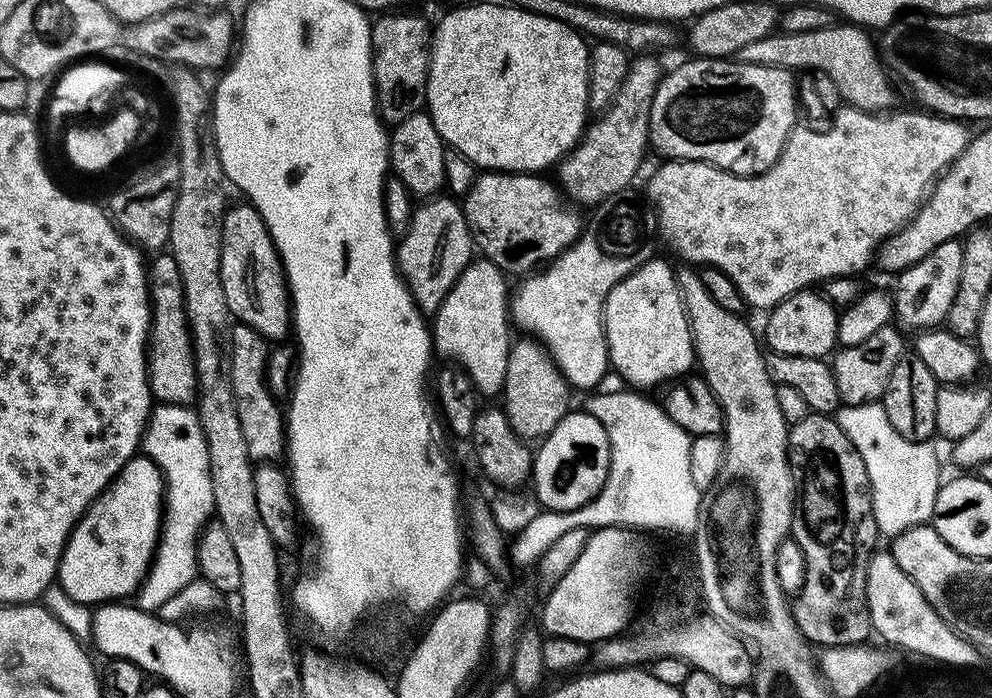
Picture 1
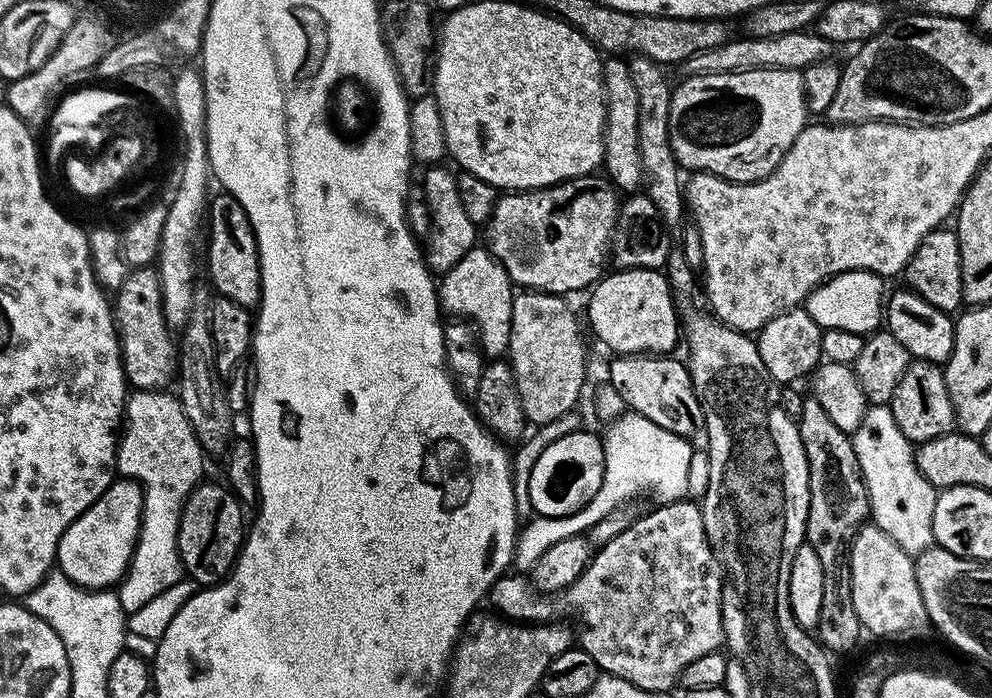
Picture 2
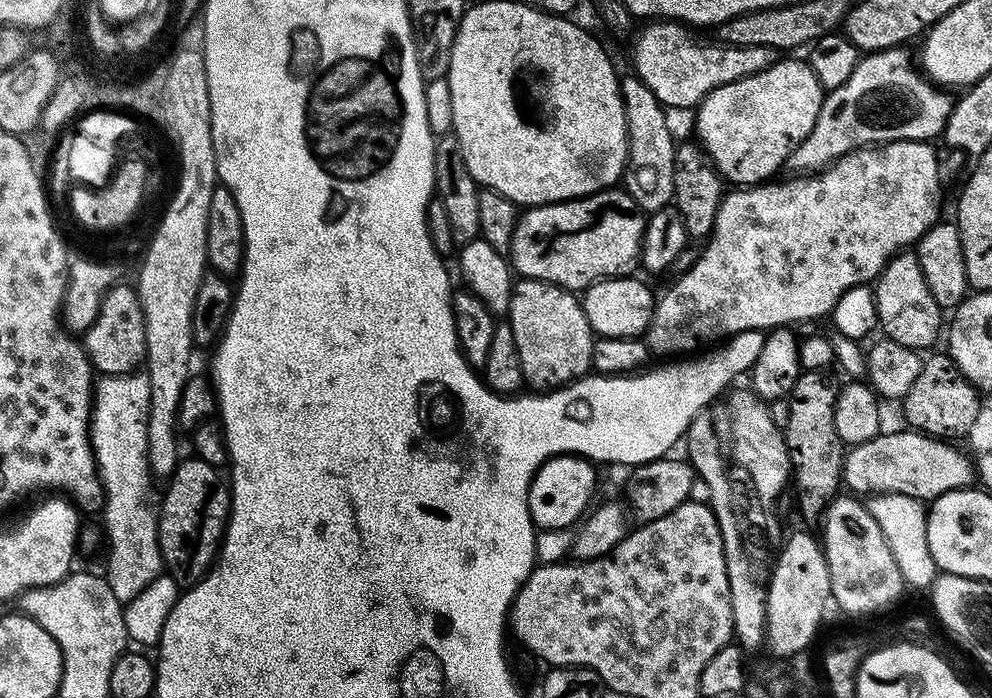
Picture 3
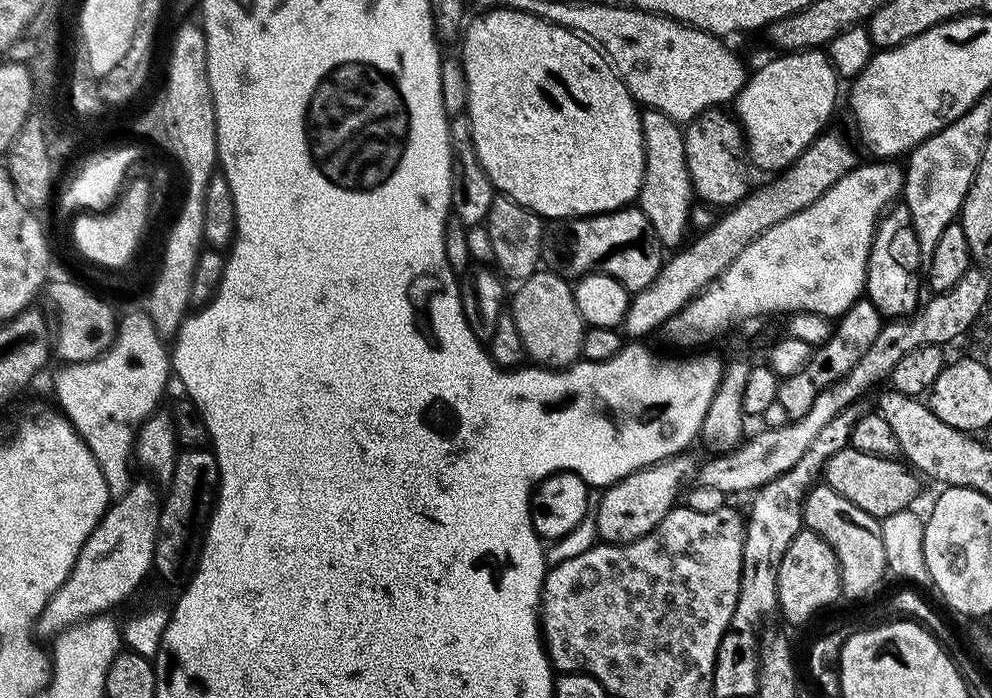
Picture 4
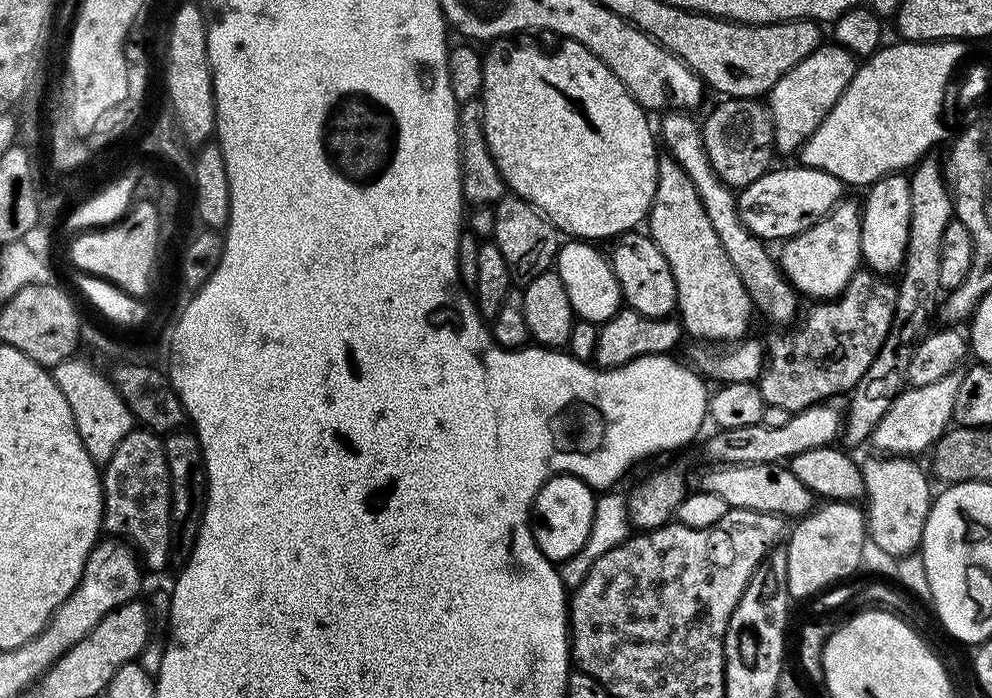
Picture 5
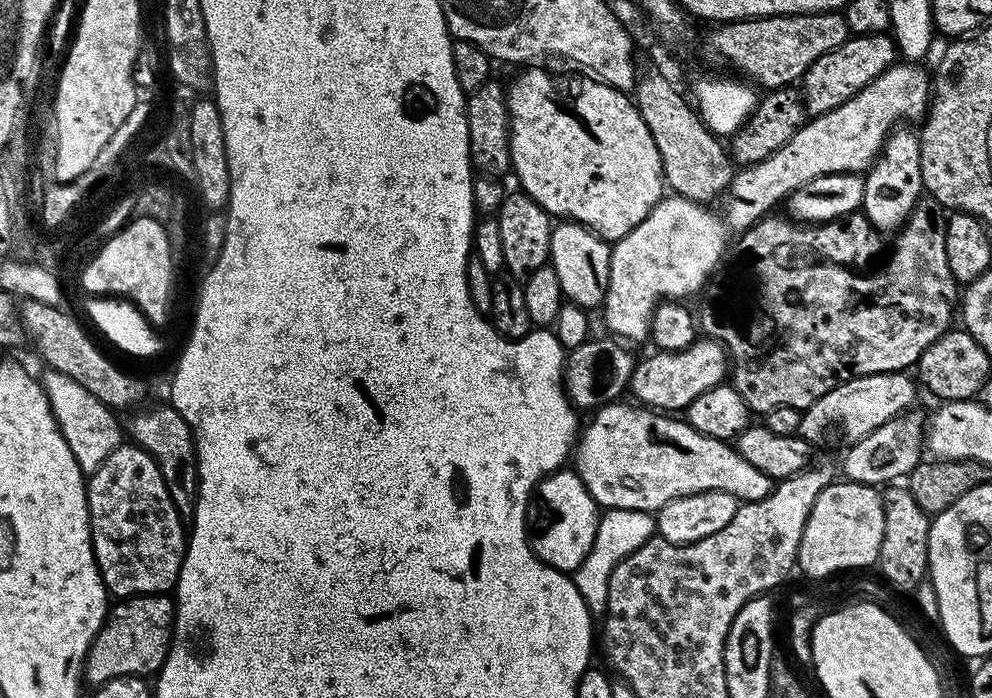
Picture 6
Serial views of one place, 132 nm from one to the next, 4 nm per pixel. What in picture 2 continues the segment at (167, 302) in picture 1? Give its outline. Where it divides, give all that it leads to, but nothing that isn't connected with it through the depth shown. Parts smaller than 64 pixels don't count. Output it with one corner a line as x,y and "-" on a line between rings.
149,266
134,270
114,296
114,315
116,332
120,335
120,357
124,363
124,376
129,385
136,390
164,390
174,380
174,359
177,345
174,343
173,329
168,327
162,306
162,282
160,273
155,267

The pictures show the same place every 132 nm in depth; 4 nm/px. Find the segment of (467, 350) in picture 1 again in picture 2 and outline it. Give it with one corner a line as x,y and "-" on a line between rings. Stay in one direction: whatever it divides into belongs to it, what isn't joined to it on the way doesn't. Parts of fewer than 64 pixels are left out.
487,247
471,248
450,271
443,273
438,280
438,295
441,309
448,316
462,316
476,327
480,335
480,348
485,357
500,358
510,346
510,318
514,285
506,270
492,257

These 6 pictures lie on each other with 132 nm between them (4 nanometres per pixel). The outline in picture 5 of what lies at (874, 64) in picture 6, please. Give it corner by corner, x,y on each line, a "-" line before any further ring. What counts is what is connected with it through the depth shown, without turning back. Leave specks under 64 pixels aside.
821,43
809,56
802,58
794,70
782,74
766,97
766,107
772,114
772,127
776,129
775,151
799,153
814,130
824,120
825,114
842,98
850,78
854,78
858,67
857,57
847,52
841,44

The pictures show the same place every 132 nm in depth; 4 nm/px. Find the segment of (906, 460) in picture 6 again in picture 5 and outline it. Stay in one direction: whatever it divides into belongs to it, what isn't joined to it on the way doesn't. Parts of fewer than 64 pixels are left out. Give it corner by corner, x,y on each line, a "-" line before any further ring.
959,368
927,386
910,386
903,390
892,400
890,410
886,410
882,422
878,422
872,431
871,447
876,447
873,449
880,454
901,457
918,456
918,453
931,449
953,421
954,403
964,373

